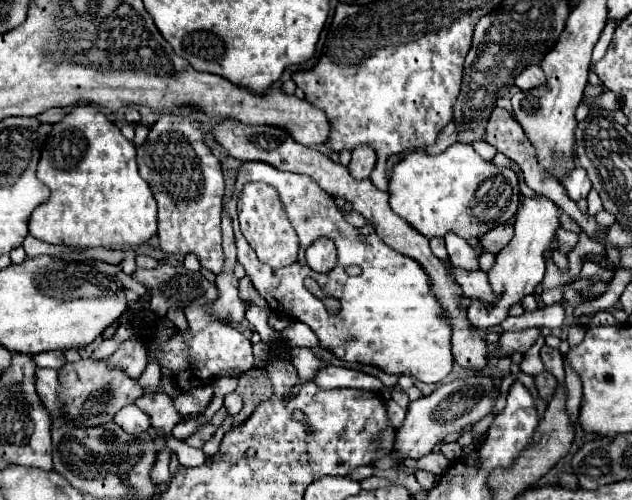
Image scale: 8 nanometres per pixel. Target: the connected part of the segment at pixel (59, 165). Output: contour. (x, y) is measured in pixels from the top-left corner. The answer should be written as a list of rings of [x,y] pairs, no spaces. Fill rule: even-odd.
[[[91,105],[75,107],[59,123],[53,125],[49,139],[41,151],[37,177],[51,191],[47,203],[39,205],[29,217],[29,233],[45,243],[67,247],[105,247],[117,243],[141,245],[157,233],[157,203],[153,193],[139,175],[135,161],[135,145],[127,141],[119,127]]]

